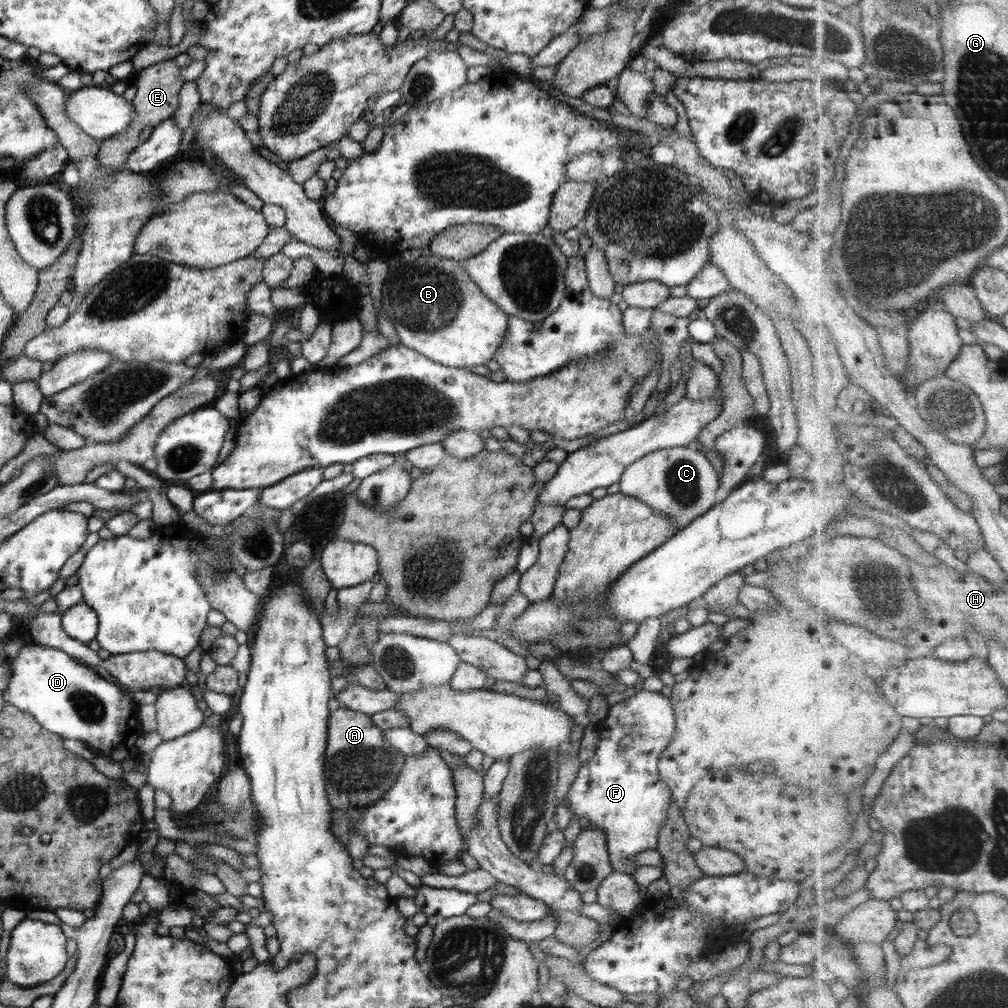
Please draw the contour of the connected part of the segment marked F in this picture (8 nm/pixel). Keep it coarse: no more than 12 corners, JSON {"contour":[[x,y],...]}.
{"contour":[[634,689],[567,796],[614,870],[657,847],[672,792],[669,697]]}

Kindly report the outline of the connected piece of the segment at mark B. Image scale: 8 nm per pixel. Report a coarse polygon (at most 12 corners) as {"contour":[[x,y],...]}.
{"contour":[[459,261],[388,271],[399,344],[442,366],[492,364],[509,314]]}

